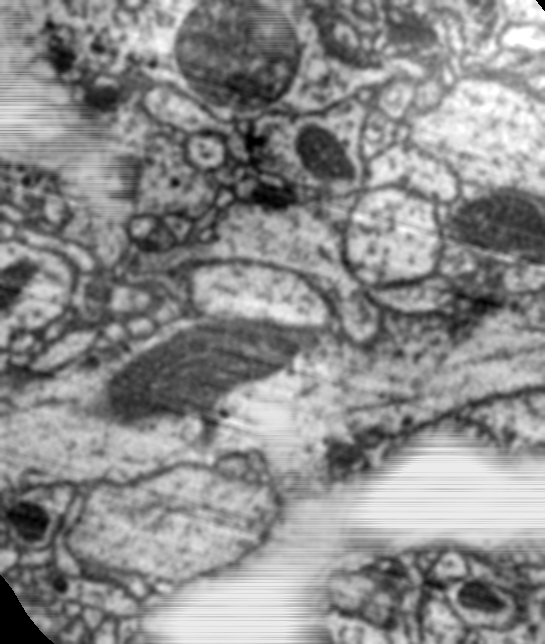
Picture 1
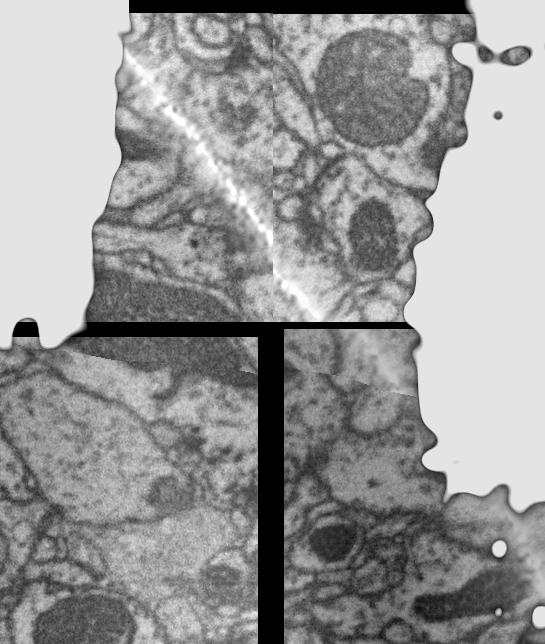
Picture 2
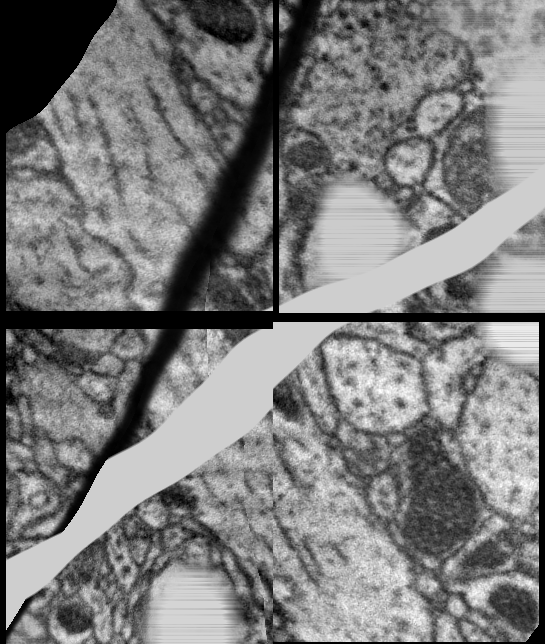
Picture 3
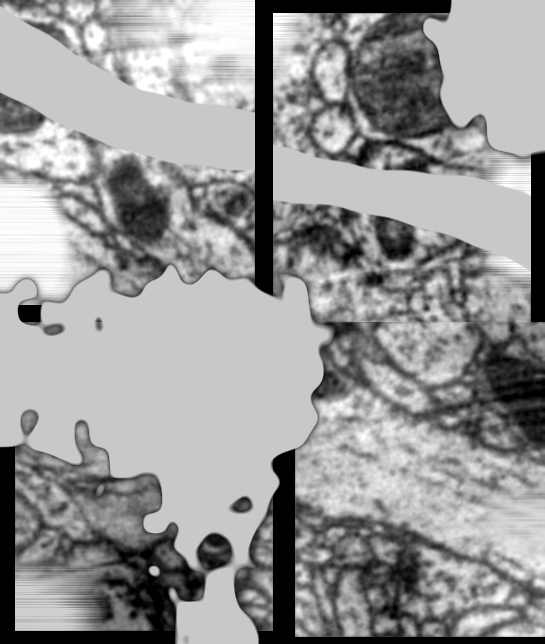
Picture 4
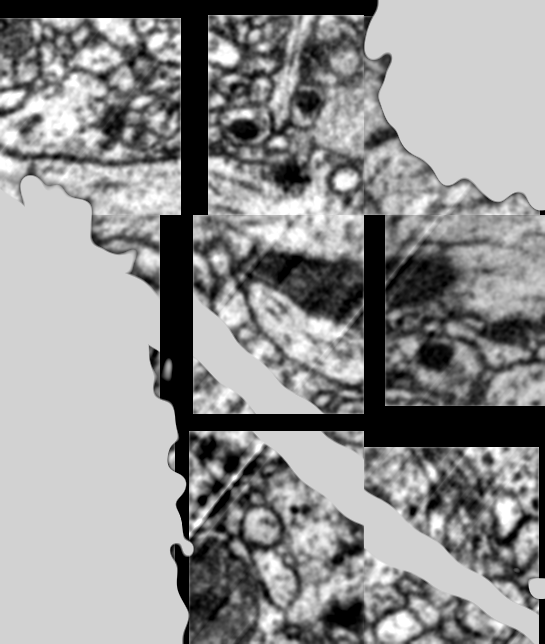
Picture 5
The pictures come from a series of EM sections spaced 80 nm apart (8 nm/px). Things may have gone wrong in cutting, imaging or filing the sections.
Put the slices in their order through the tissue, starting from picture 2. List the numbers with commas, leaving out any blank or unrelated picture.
2, 1, 5, 4, 3

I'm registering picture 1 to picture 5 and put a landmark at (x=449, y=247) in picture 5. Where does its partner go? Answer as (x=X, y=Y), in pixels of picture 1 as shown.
(x=153, y=409)

